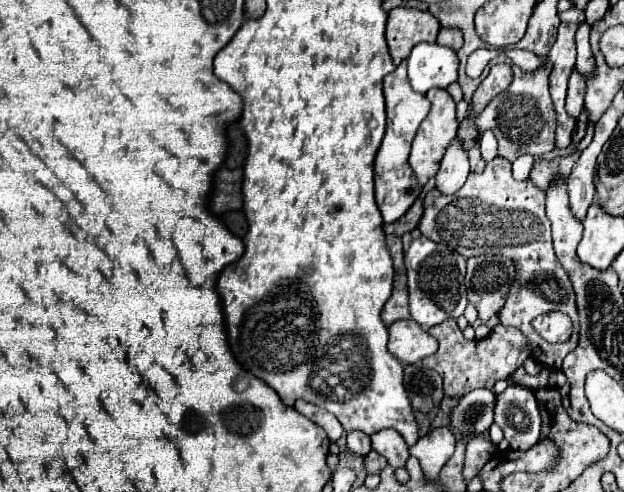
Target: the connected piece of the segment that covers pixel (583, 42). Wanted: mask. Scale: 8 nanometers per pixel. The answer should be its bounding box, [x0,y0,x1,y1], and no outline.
[577,24,595,78]

